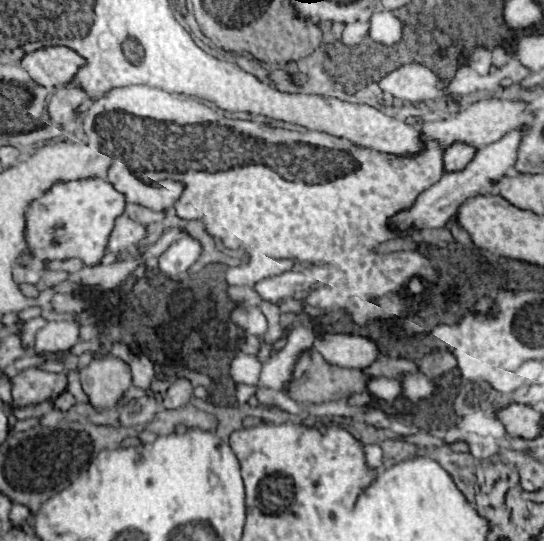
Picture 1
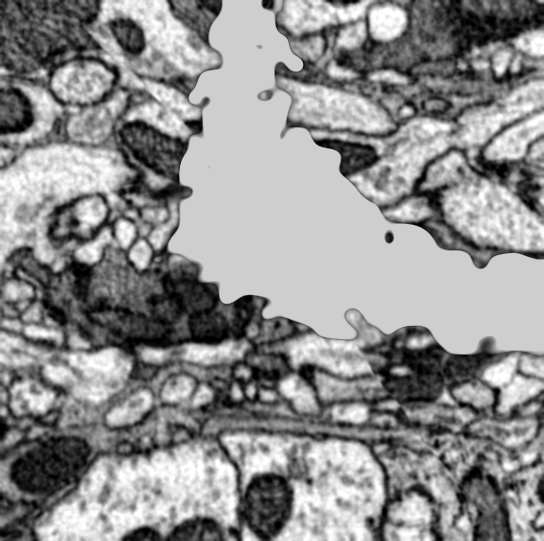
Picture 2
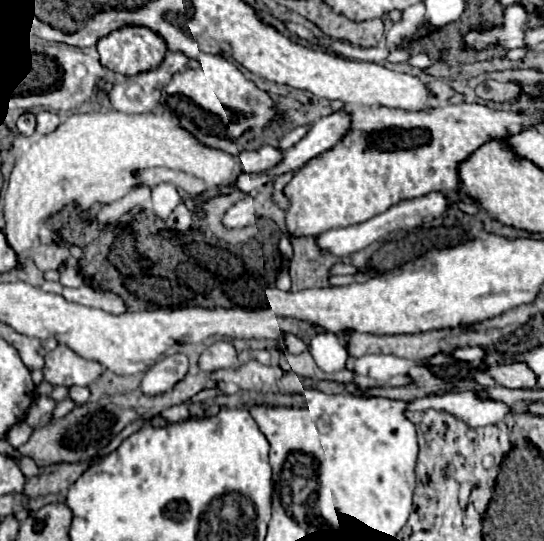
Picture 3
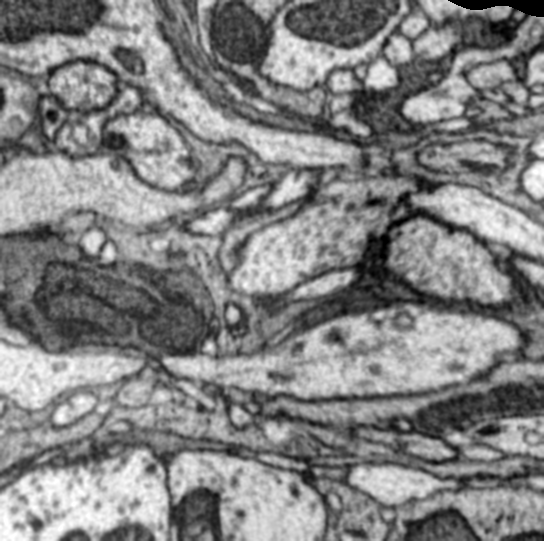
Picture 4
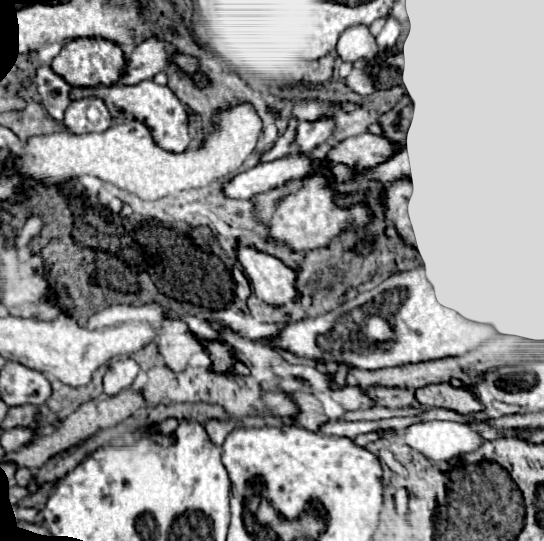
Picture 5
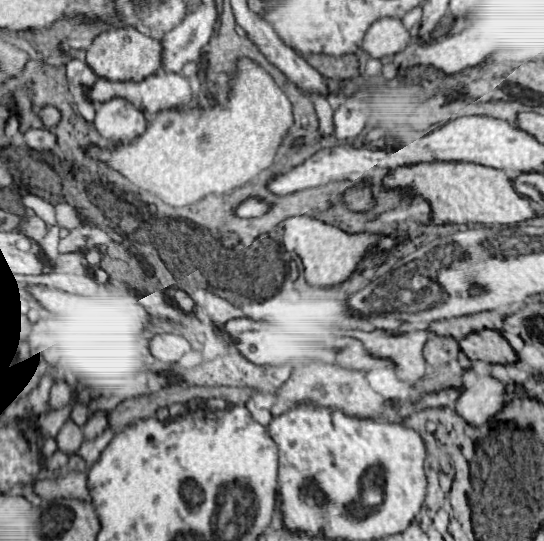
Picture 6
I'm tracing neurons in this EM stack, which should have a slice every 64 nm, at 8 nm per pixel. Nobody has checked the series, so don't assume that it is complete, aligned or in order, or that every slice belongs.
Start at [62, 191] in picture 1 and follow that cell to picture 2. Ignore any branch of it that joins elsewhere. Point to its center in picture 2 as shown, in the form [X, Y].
[81, 221]

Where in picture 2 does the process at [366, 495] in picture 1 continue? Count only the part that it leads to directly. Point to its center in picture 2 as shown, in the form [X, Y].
[409, 531]

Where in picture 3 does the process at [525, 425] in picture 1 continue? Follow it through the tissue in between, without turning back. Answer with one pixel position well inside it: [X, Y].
[519, 376]

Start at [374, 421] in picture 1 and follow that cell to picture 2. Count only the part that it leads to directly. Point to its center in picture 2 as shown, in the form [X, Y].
[382, 420]

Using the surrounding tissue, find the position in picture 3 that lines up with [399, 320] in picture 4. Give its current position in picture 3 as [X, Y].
[482, 247]

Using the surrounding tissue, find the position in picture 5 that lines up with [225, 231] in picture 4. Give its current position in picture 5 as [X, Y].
[239, 197]

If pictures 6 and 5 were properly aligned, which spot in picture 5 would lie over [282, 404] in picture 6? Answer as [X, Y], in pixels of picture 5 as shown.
[235, 427]

